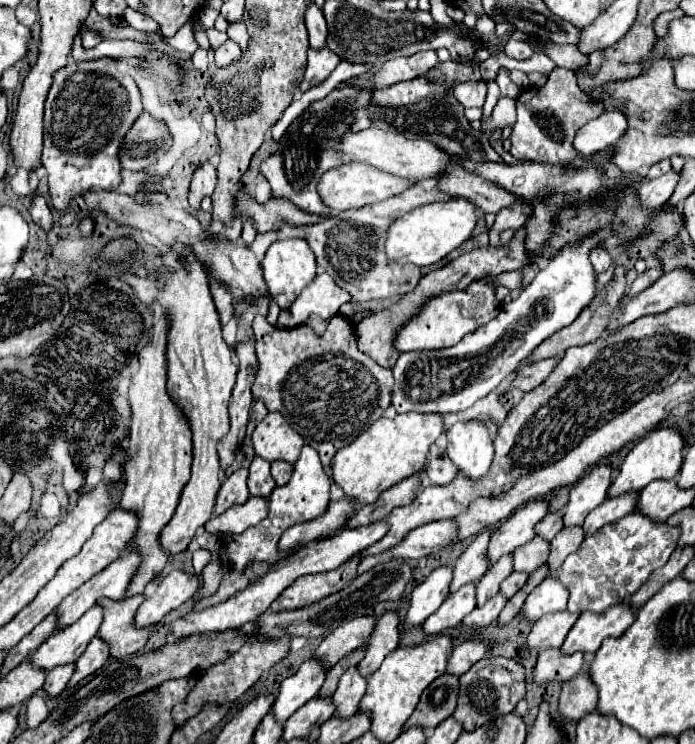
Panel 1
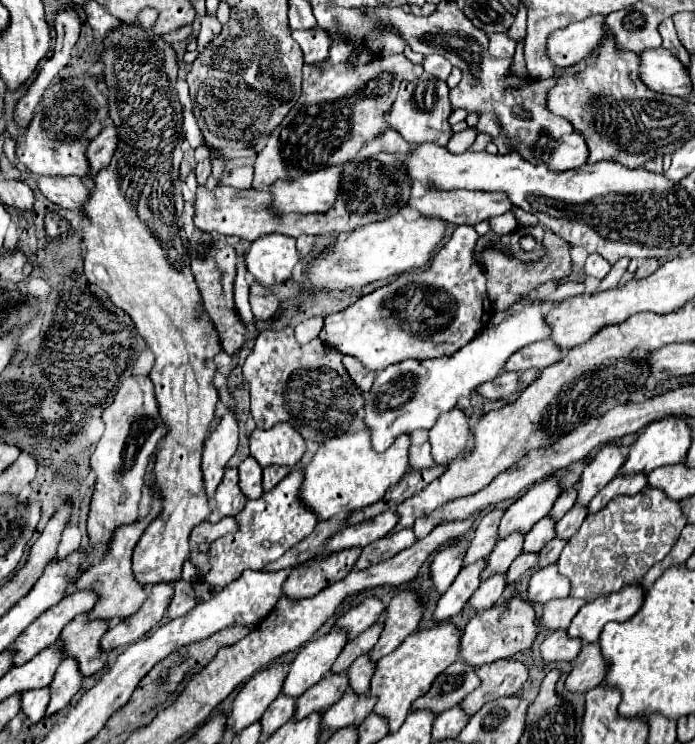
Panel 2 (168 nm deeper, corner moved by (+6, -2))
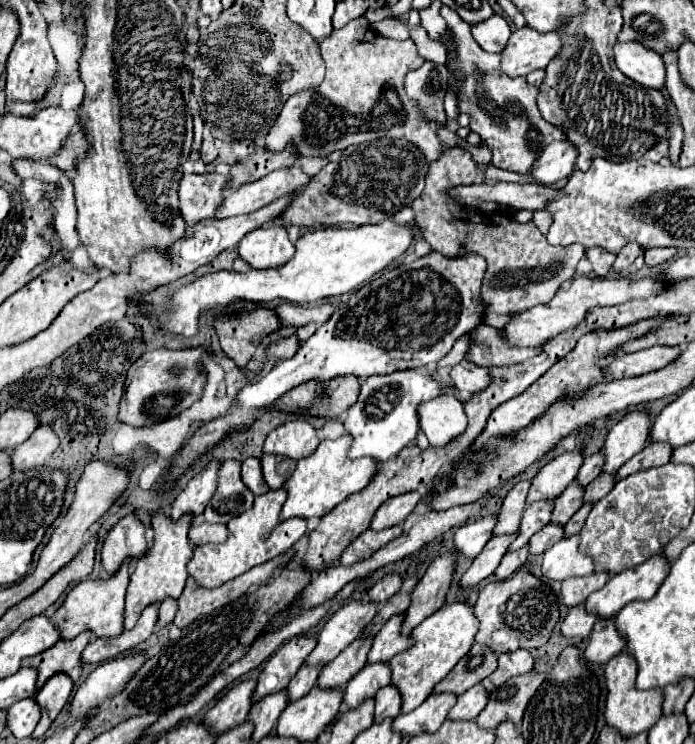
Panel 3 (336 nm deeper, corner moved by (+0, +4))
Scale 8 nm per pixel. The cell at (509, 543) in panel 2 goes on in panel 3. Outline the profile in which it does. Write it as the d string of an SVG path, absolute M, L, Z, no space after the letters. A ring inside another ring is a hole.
M555 499L553 501L537 501L535 505L529 505L525 509L525 515L523 515L523 521L519 527L519 537L511 543L509 551L517 551L523 545L527 545L531 535L535 535L535 531L539 531L545 523L551 521L551 509L555 507L553 503L555 503Z

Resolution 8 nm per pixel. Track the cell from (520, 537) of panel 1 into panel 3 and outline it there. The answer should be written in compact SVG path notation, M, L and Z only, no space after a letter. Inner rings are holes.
M583 451L561 453L553 461L549 461L533 479L527 503L535 503L541 499L553 499L565 491L565 487L575 479L575 473L583 465Z

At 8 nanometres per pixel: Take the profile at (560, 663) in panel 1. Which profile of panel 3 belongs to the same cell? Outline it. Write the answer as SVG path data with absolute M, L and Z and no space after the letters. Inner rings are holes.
M575 605L569 611L569 615L565 617L565 621L561 623L561 633L567 635L567 637L581 637L581 639L585 639L585 637L589 637L595 621L597 621L597 617L587 613L583 609L583 605Z

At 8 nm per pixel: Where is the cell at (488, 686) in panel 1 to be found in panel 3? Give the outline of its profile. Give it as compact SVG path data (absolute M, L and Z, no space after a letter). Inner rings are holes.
M517 649L513 653L503 653L503 655L499 655L499 667L497 667L497 671L491 673L483 681L483 687L487 691L493 691L499 685L503 685L509 677L529 673L531 669L533 669L533 657L529 655L527 649Z

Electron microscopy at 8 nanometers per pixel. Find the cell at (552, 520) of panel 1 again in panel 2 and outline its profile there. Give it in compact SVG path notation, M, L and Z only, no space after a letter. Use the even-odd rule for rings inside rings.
M573 487L573 489L567 489L567 491L563 491L561 495L559 495L559 499L555 501L555 505L553 505L553 509L551 509L551 513L549 513L549 517L551 519L555 519L555 521L559 521L571 507L573 507L573 503L575 503L575 497L577 497L577 489Z

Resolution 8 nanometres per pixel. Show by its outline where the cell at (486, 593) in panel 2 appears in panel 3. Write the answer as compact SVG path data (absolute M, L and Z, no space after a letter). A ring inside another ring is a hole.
M527 545L517 549L517 551L507 551L503 561L501 561L501 565L495 571L495 579L509 579L527 561L527 557L529 557Z

